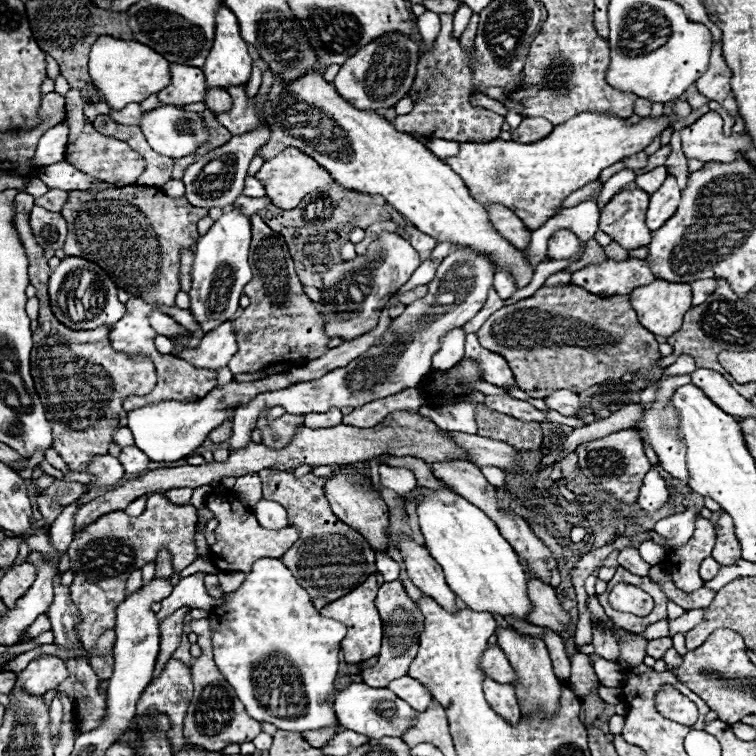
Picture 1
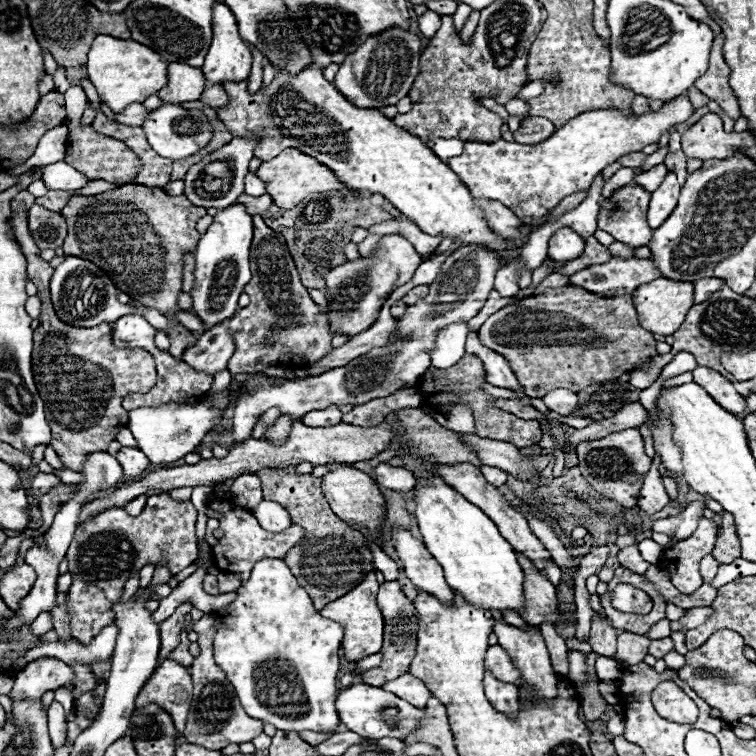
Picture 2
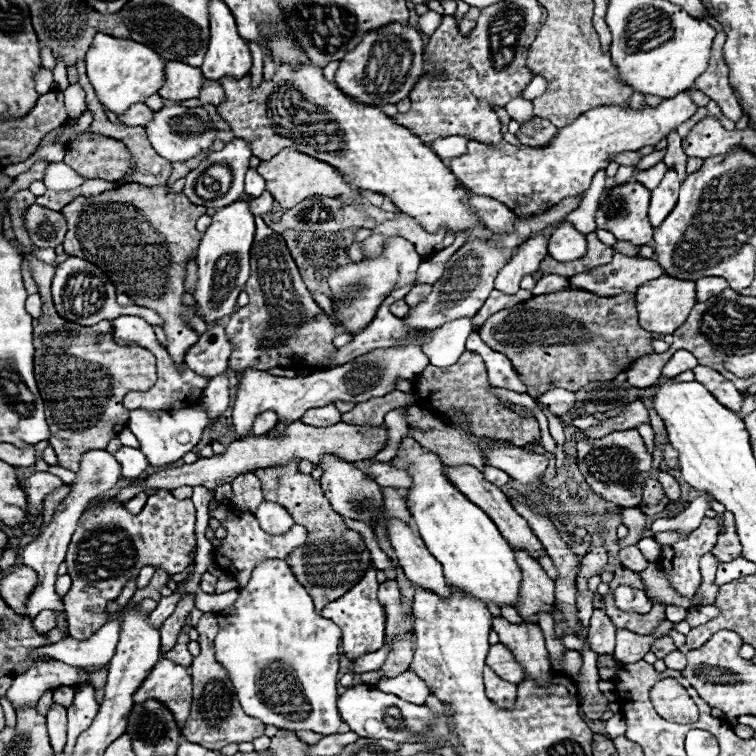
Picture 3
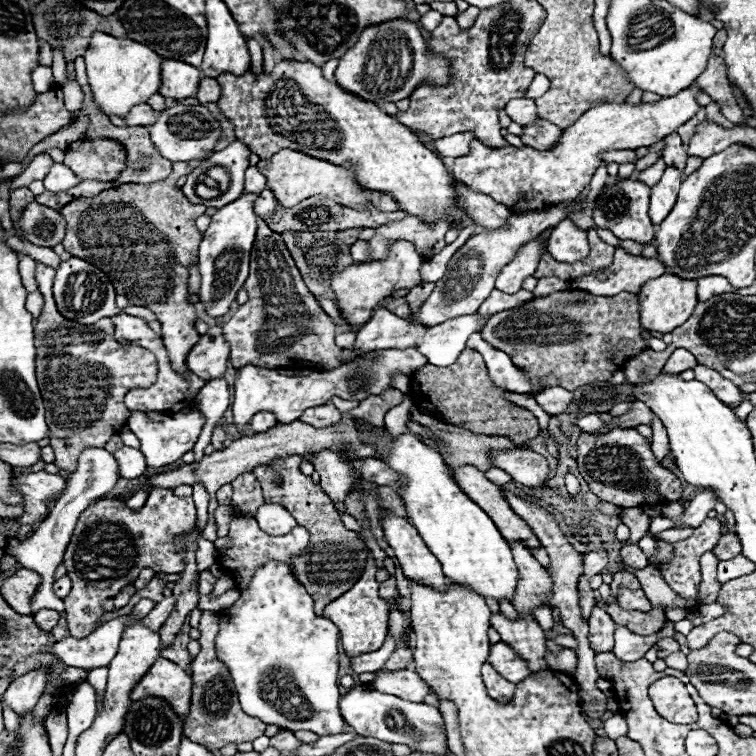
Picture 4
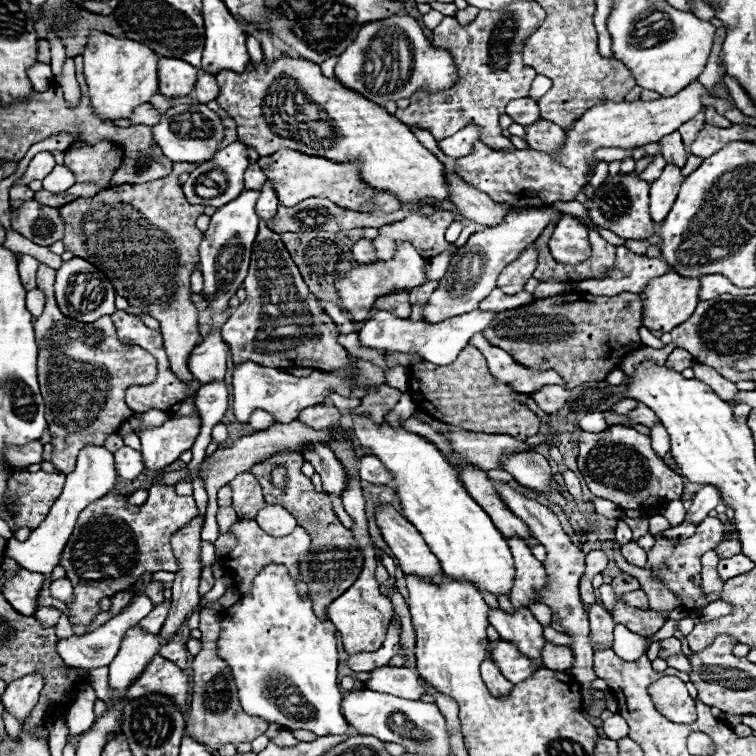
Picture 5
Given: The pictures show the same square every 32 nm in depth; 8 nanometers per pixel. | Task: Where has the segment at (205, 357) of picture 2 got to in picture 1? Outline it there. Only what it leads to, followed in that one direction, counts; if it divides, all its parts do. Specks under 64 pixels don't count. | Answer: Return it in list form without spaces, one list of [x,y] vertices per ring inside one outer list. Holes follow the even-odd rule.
[[[228,320],[220,324],[216,330],[210,330],[210,334],[204,334],[196,348],[182,350],[180,358],[190,362],[196,368],[220,370],[228,364],[228,360],[236,354],[236,350],[238,344],[232,332],[232,324]]]

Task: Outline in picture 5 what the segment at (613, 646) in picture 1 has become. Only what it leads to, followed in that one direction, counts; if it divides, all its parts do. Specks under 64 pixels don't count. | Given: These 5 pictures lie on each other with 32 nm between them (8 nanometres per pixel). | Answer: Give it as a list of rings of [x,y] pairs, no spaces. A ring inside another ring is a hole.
[[[590,604],[588,608],[588,616],[590,616],[590,640],[592,646],[598,650],[604,650],[608,646],[612,646],[612,630],[616,626],[616,622],[612,620],[612,614],[608,610],[604,610],[600,604]]]

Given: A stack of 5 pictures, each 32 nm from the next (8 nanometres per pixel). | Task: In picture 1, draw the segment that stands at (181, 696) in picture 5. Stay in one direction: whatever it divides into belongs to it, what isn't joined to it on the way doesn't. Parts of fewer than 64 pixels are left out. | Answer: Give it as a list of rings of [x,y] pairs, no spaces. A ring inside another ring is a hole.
[[[168,660],[158,678],[152,678],[152,682],[144,688],[136,708],[140,714],[144,714],[148,708],[156,708],[158,712],[168,714],[172,724],[170,732],[172,750],[178,752],[184,744],[188,744],[188,740],[182,736],[182,728],[190,700],[192,700],[190,668],[180,660]]]

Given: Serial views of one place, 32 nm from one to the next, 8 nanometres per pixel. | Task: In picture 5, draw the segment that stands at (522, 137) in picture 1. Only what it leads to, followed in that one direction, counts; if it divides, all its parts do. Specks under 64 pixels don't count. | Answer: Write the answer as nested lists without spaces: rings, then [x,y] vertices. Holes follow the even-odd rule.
[[[538,120],[526,128],[524,140],[534,150],[542,150],[542,152],[548,152],[552,156],[558,156],[562,144],[564,144],[564,134],[566,132],[560,126],[556,126],[554,122]]]

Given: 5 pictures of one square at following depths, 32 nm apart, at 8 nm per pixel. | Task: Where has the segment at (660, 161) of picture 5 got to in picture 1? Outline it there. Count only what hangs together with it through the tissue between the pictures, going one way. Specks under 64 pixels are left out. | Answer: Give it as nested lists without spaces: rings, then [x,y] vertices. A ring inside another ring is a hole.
[[[658,166],[658,168],[654,168],[654,170],[646,172],[646,174],[636,176],[634,182],[636,182],[636,186],[640,186],[640,188],[644,188],[648,194],[652,194],[654,190],[658,190],[658,188],[662,186],[662,182],[664,182],[666,176],[668,176],[666,168],[664,168],[664,166]]]

